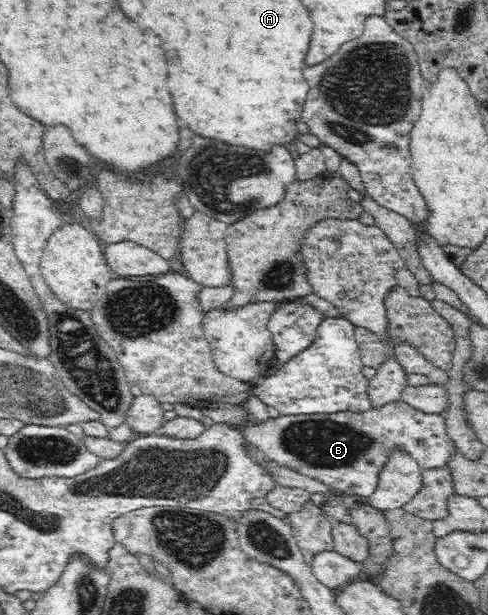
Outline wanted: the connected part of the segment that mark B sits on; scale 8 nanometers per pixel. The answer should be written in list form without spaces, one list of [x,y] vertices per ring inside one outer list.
[[[391,400],[381,406],[372,406],[369,411],[342,411],[311,415],[290,415],[270,417],[263,424],[251,426],[245,424],[244,437],[261,452],[265,452],[271,461],[285,465],[305,476],[328,484],[335,493],[354,495],[364,499],[371,496],[378,485],[378,476],[383,470],[389,455],[403,451],[421,468],[445,467],[456,453],[456,443],[446,431],[443,416],[436,413],[419,411],[403,400]]]

